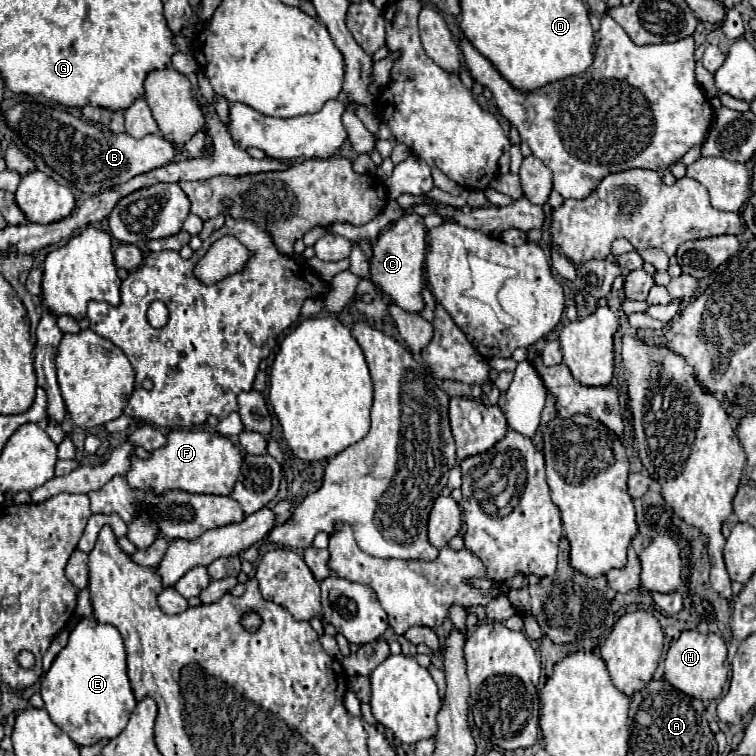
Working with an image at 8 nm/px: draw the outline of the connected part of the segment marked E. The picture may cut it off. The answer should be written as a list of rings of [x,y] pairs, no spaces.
[[[94,616],[82,618],[70,632],[68,644],[42,678],[40,694],[50,720],[78,746],[92,746],[104,738],[116,738],[136,708],[126,674],[126,650],[120,632],[110,624],[100,624]]]

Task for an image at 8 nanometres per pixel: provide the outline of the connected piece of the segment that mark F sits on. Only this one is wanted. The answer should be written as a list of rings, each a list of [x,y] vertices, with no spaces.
[[[170,430],[166,446],[152,452],[150,460],[132,458],[132,468],[126,480],[132,488],[156,488],[162,494],[168,488],[180,488],[196,494],[224,494],[228,496],[244,464],[244,450],[240,450],[228,436],[210,434],[204,430]]]

